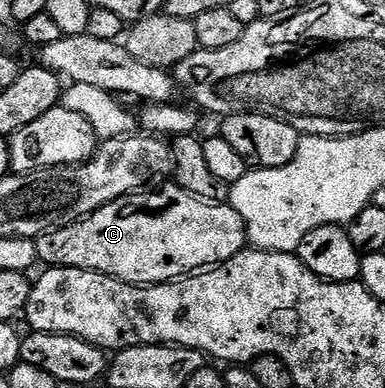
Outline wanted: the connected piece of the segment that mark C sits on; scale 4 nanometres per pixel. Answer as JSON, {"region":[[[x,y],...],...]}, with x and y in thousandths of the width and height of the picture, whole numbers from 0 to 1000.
{"region":[[[457,474],[439,477],[421,479],[413,490],[382,487],[377,495],[325,500],[270,526],[205,572],[179,572],[171,582],[101,603],[94,616],[99,675],[122,688],[174,686],[260,701],[345,737],[403,737],[566,686],[642,642],[639,580],[603,534],[592,526],[532,521],[527,510],[478,495]]]}

